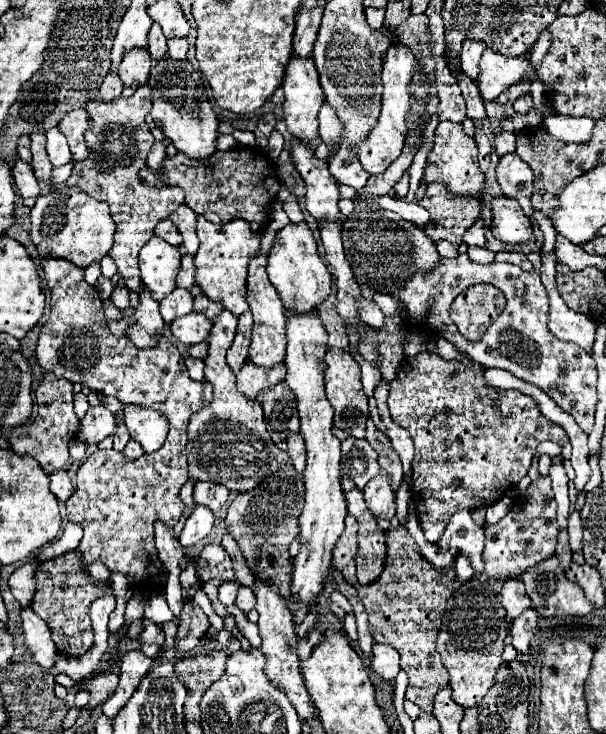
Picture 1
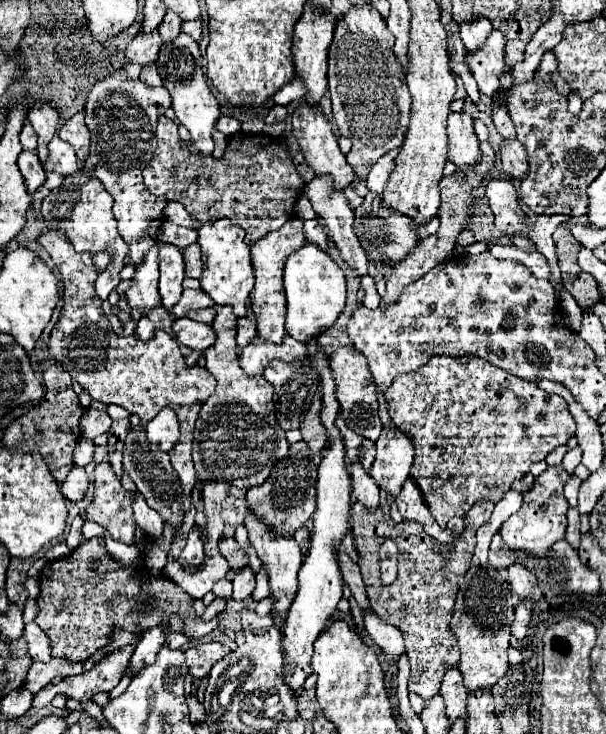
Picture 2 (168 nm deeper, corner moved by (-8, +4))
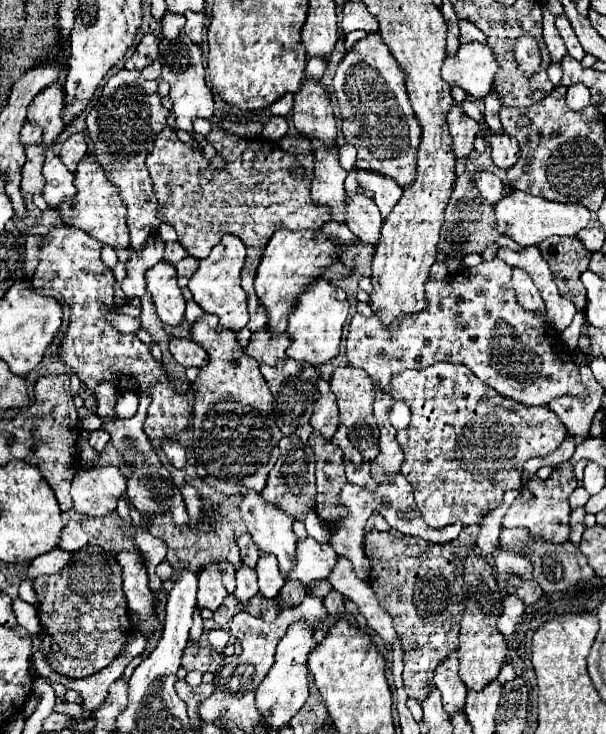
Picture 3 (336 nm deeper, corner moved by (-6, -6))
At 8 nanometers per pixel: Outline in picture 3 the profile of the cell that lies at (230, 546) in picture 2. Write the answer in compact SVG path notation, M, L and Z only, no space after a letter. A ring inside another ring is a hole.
M204 500L204 514L200 514L196 526L178 526L172 514L158 514L150 518L150 534L162 538L168 544L166 560L174 566L174 570L196 570L200 572L204 566L212 562L232 562L236 568L242 566L240 550L236 546L236 536L232 524L214 510L210 500Z

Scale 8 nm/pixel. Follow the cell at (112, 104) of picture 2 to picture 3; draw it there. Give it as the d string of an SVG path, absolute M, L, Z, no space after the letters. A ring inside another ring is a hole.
M120 70L108 78L104 88L98 92L98 102L86 118L88 134L94 140L92 152L96 160L102 162L110 182L120 190L120 198L128 208L128 230L130 230L130 248L140 252L144 242L156 234L160 220L156 216L158 202L152 190L152 180L144 164L152 142L164 130L168 110L160 104L158 80L144 80L140 70Z

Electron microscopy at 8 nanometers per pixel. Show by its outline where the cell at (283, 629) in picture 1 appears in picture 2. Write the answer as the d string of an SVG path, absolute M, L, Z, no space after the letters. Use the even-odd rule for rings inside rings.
M246 512L246 520L244 520L244 526L248 530L248 538L250 538L250 544L254 546L258 558L262 560L262 566L266 570L266 576L268 576L268 584L270 584L270 592L274 596L274 604L272 604L272 610L270 610L270 616L274 620L274 626L282 628L284 622L286 622L286 612L294 600L294 592L298 588L298 580L296 580L296 574L298 574L298 568L302 564L302 554L300 554L300 546L296 544L294 538L272 538L268 528L252 514L252 512Z

